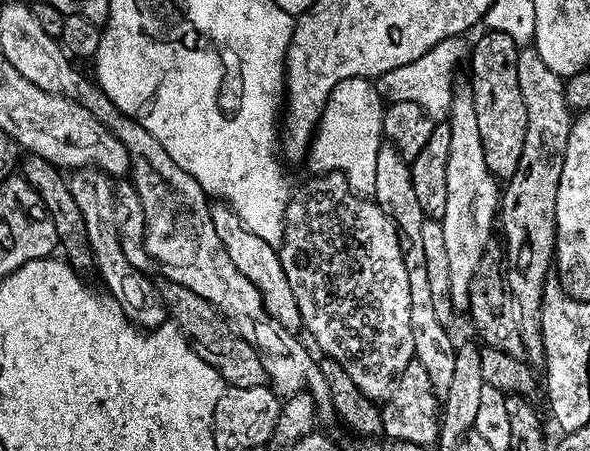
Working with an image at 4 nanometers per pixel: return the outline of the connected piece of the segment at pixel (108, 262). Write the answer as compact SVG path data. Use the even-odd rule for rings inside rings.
M79 168L72 174L75 175L70 175L69 185L73 192L73 200L77 200L77 208L81 208L81 216L85 216L85 232L95 261L94 273L99 273L100 280L107 285L106 293L117 300L117 304L134 326L147 332L162 326L168 321L169 315L156 283L151 283L151 278L146 273L129 264L122 248L121 226L117 220L115 223L117 198L113 193L112 179L103 171L94 168Z

